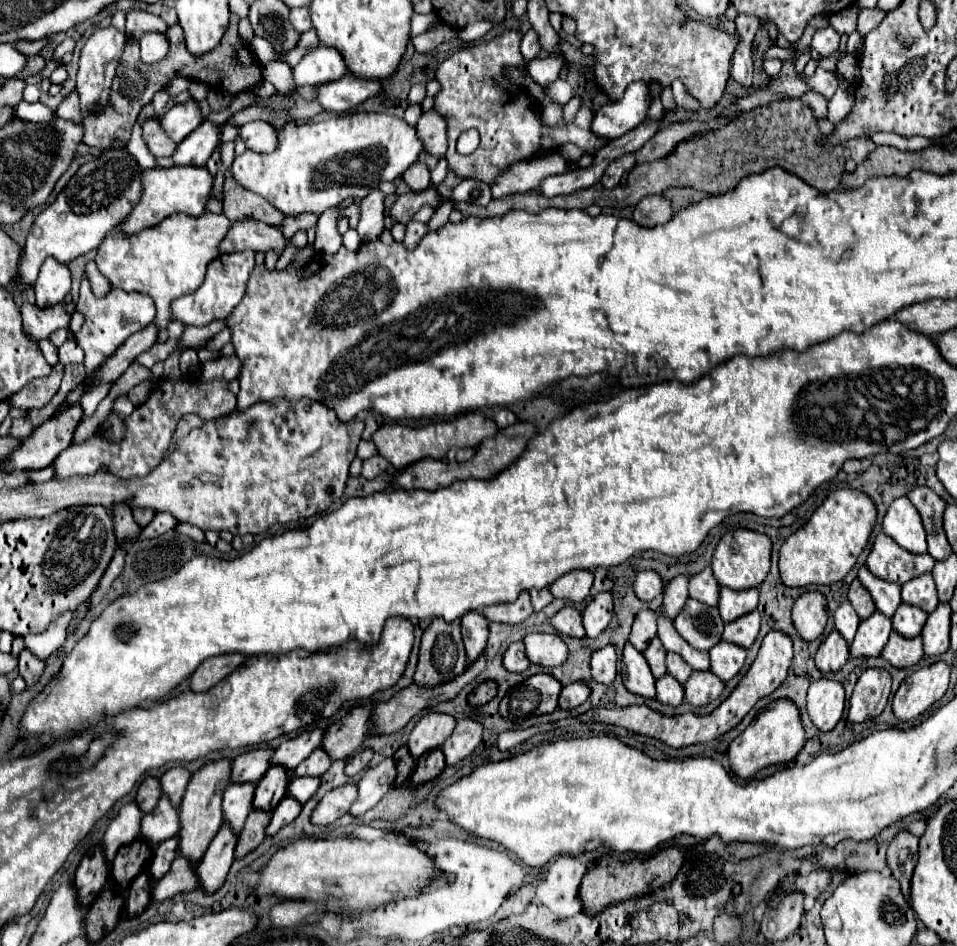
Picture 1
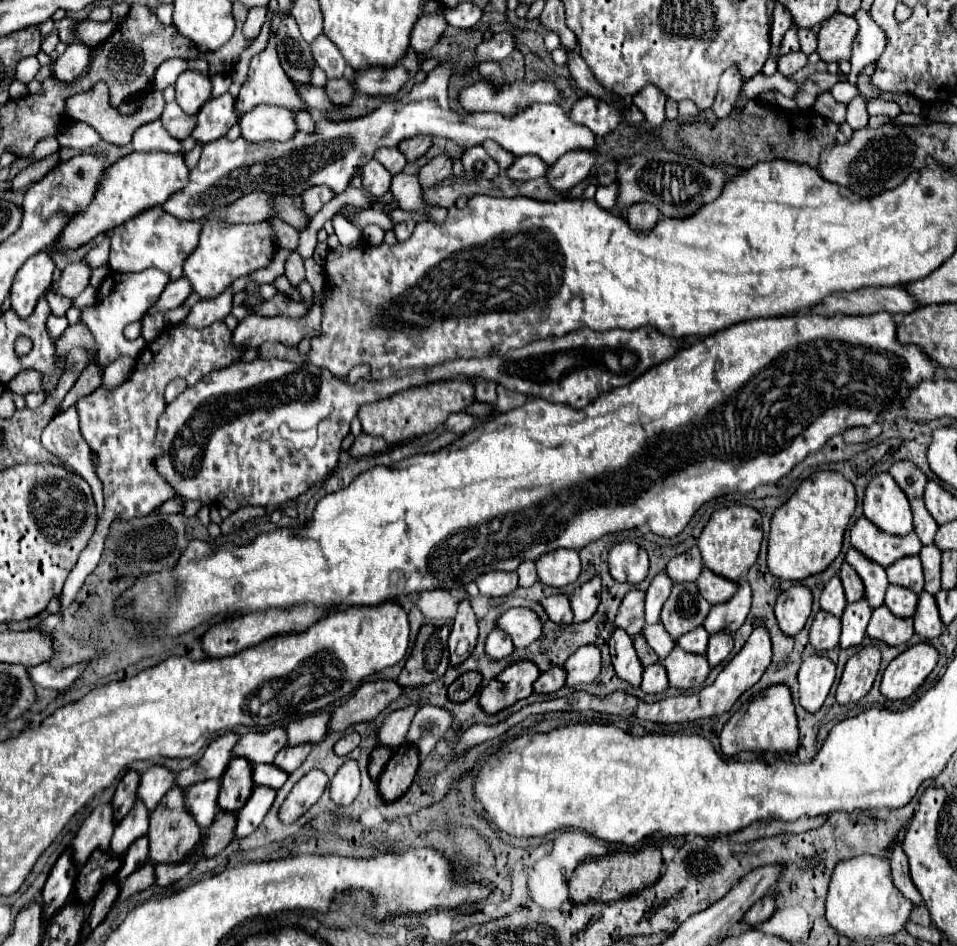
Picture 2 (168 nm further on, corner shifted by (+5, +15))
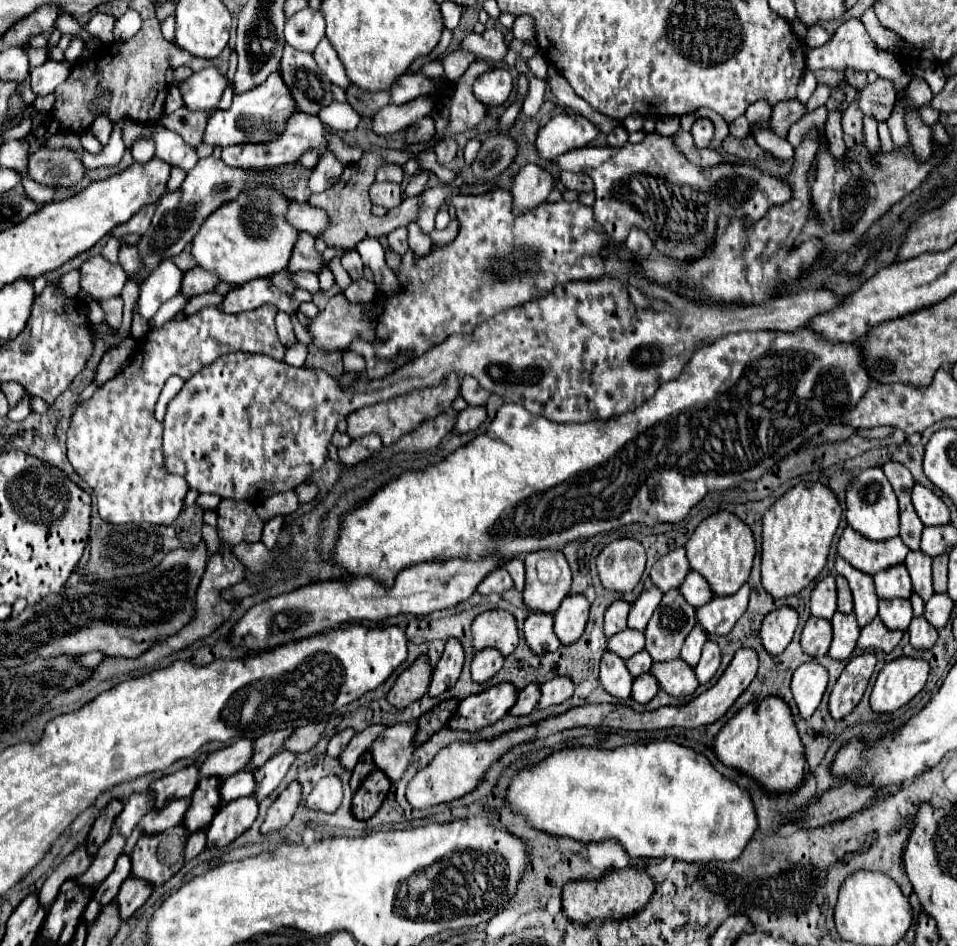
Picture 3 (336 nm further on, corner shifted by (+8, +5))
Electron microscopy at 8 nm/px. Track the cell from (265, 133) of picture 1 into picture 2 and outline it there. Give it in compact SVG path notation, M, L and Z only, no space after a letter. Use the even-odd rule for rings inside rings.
M258 105L240 119L242 137L248 141L288 141L296 133L296 123L288 109Z

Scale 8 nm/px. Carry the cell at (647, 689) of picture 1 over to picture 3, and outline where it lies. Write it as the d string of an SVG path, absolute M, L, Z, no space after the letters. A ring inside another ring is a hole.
M605 653L601 659L601 671L599 671L599 681L605 687L607 693L619 699L631 697L631 683L633 677L625 667L625 661L619 659L619 655Z

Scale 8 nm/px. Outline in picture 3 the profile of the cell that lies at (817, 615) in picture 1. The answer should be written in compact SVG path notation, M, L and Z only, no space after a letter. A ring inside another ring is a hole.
M781 607L771 611L761 625L759 637L769 655L779 655L791 643L797 627L797 613L791 607Z

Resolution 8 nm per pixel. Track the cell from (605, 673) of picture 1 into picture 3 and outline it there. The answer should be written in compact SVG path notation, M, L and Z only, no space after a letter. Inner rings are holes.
M551 679L541 685L541 699L537 703L537 709L545 709L551 705L559 705L571 697L571 679Z

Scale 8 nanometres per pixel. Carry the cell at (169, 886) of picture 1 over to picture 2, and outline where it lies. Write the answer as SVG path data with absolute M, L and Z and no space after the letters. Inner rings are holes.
M148 861L142 869L138 869L126 881L122 881L122 893L120 893L118 901L124 901L126 897L130 897L142 889L148 889L154 883L156 883L156 863Z

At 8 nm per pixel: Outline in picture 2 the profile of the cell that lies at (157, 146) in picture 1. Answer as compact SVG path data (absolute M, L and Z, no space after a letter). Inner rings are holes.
M166 103L160 121L174 139L186 139L194 127L194 117L186 117L174 103Z

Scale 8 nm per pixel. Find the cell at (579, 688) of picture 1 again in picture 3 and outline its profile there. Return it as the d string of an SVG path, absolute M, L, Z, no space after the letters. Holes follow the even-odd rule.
M531 683L525 689L517 693L515 705L509 709L509 715L529 715L535 709L535 703L539 701L539 685Z

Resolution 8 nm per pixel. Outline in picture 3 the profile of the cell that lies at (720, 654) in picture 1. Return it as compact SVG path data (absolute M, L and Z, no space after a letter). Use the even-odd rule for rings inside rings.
M707 641L703 645L701 659L693 669L697 679L699 679L699 683L707 683L715 675L715 671L719 669L719 663L721 663L721 651L719 651L717 643L715 641Z

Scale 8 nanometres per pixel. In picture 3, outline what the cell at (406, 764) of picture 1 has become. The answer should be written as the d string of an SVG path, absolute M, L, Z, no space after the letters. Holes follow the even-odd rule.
M367 751L367 753L357 761L357 765L355 765L353 773L351 773L351 789L353 789L353 791L355 791L355 789L359 787L359 783L367 777L367 773L371 773L371 769L375 769L375 765L373 765L371 753Z

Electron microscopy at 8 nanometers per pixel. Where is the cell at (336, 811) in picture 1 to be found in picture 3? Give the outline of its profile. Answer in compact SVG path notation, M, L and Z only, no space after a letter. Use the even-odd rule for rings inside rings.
M289 783L281 791L281 795L271 803L271 807L267 809L265 821L263 821L259 831L263 835L267 835L271 831L277 831L277 829L285 827L291 821L291 817L293 817L295 809L299 807L299 803L301 803L301 785L299 783Z

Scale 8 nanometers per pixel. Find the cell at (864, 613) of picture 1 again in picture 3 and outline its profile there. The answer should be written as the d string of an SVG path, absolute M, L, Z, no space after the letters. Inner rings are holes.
M837 575L837 611L841 613L851 613L853 611L853 603L851 603L851 589L847 585L847 581Z

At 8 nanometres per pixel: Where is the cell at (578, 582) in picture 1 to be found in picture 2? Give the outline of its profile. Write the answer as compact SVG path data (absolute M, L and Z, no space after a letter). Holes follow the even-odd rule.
M556 549L536 561L538 579L550 587L566 587L580 575L580 557L572 549Z

